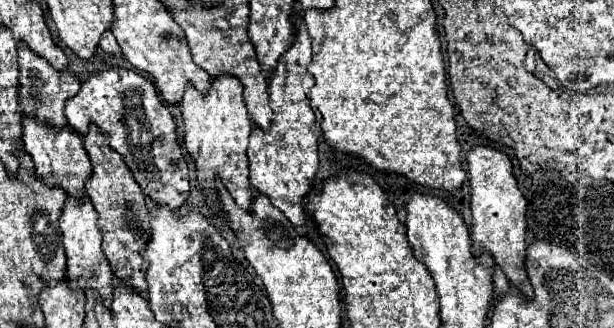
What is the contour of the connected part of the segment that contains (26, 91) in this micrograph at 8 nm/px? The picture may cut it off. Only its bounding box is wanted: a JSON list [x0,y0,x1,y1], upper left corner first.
[17,41,81,125]

